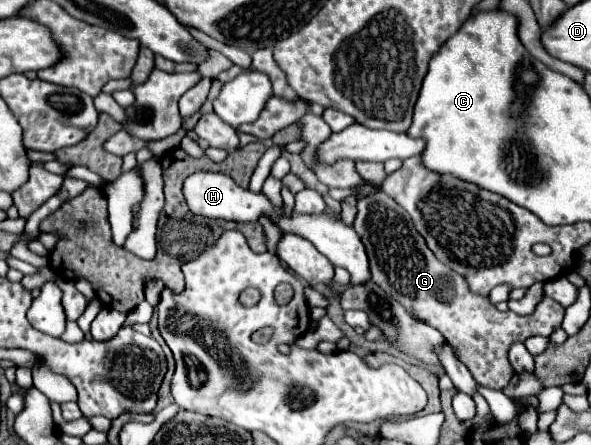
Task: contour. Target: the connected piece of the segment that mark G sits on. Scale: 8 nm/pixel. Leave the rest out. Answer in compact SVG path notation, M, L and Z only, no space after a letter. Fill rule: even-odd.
M386 193L358 199L354 229L366 245L372 281L388 291L410 315L436 327L472 377L488 389L504 389L510 383L514 371L510 369L508 347L512 343L524 343L534 335L550 337L562 325L564 307L550 297L542 299L532 315L520 317L512 311L500 313L488 297L472 293L462 275L436 259L412 225L412 217Z

